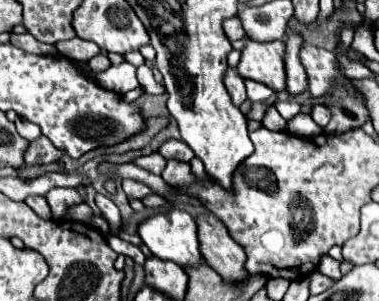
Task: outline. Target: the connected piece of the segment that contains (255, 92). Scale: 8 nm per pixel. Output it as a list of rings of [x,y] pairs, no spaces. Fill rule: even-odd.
[[[243,80],[243,82],[245,82],[245,86],[247,86],[247,98],[249,98],[251,102],[269,100],[269,98],[275,94],[271,88],[267,88],[267,86],[263,86],[263,84],[255,82],[255,80]]]

